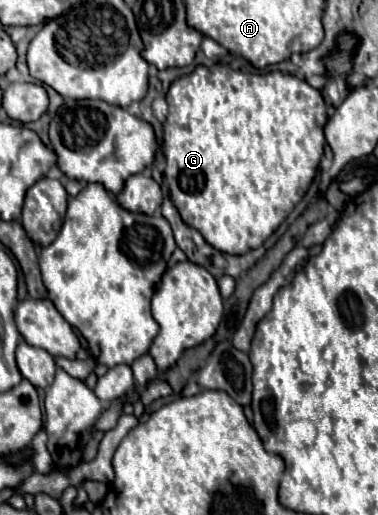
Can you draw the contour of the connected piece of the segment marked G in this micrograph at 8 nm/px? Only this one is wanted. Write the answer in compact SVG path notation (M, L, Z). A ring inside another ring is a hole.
M216 63L212 67L198 65L192 73L176 79L170 85L166 101L170 105L170 111L168 111L168 117L164 121L164 157L166 157L166 175L164 177L166 177L166 183L170 187L170 197L176 205L182 221L186 225L198 229L202 233L202 237L212 247L216 247L218 251L224 251L224 253L240 255L240 253L246 253L250 249L260 247L278 229L278 225L286 219L286 215L294 209L294 205L302 199L304 191L310 187L310 183L316 175L320 157L324 153L324 143L326 143L324 141L324 125L328 121L328 113L326 113L322 93L318 89L310 87L306 81L302 81L294 75L282 75L280 71L260 75L260 73L234 71L228 65Z

